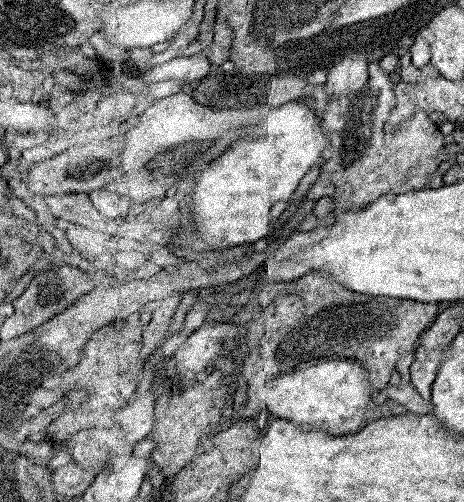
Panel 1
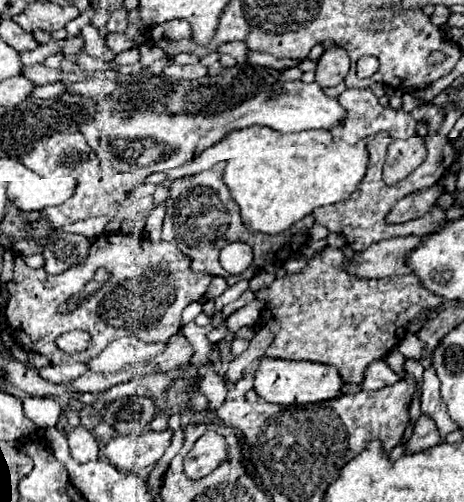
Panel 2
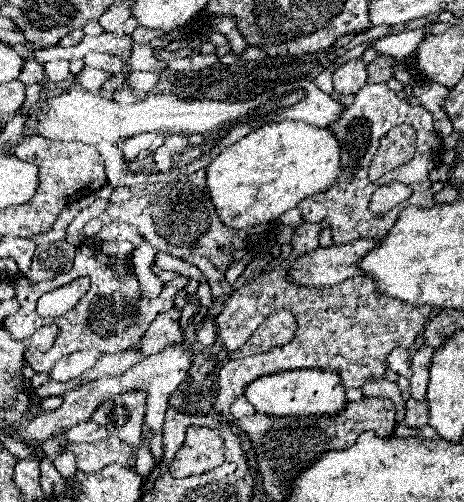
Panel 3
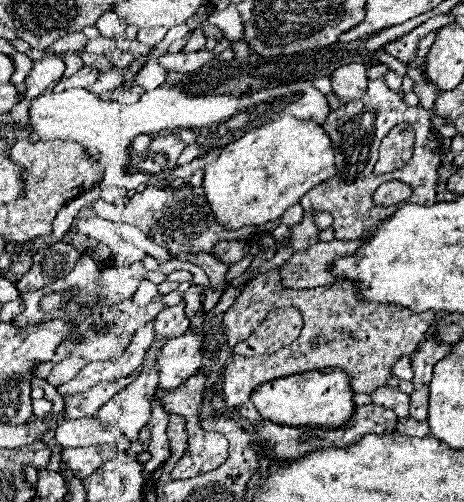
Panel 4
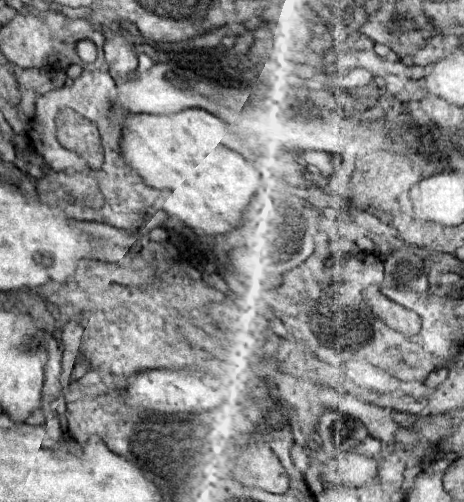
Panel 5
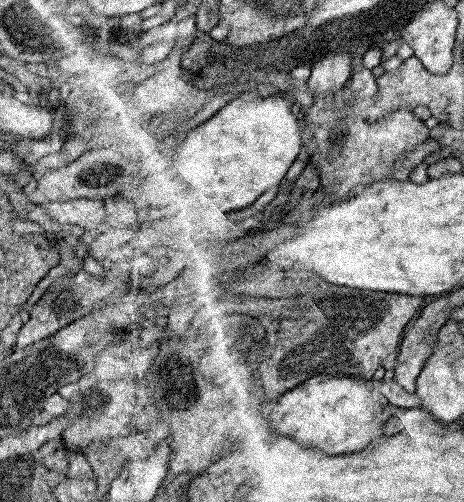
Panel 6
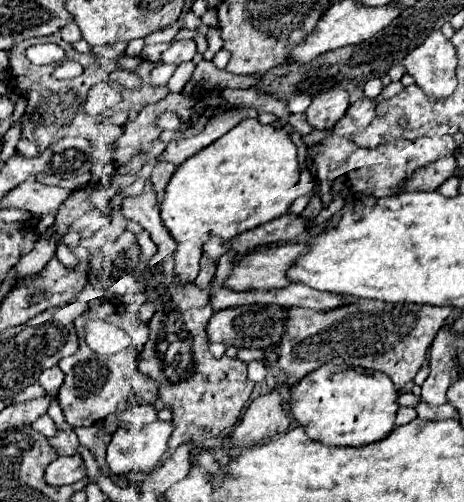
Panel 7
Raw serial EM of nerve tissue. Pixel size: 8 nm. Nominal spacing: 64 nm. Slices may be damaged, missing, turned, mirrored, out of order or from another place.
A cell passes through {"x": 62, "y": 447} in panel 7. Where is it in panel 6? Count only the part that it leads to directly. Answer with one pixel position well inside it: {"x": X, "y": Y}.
{"x": 56, "y": 462}

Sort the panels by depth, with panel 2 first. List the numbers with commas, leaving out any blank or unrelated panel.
2, 5, 3, 4, 1, 6, 7

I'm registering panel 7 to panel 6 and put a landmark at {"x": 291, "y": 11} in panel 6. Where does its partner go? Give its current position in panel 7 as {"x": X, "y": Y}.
{"x": 291, "y": 38}

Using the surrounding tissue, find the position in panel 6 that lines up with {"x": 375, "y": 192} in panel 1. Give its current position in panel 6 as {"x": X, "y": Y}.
{"x": 359, "y": 186}

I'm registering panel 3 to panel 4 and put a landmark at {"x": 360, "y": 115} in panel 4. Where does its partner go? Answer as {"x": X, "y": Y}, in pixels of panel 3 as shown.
{"x": 360, "y": 115}

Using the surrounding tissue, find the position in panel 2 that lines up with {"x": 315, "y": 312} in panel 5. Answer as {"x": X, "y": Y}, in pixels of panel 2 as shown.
{"x": 159, "y": 296}

